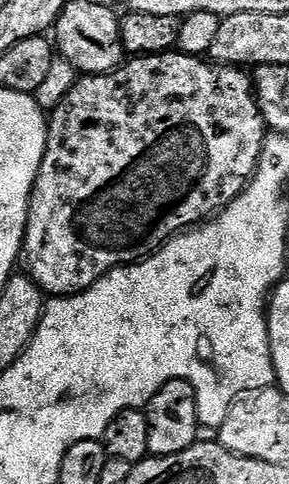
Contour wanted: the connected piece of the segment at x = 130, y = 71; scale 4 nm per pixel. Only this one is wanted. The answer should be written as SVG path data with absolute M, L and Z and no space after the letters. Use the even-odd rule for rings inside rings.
M171 50L127 59L113 72L86 74L74 83L61 104L57 104L49 113L46 149L34 188L30 191L30 209L26 219L26 233L22 239L21 259L24 264L26 260L25 271L47 297L74 296L85 288L92 287L114 268L145 260L173 236L211 219L219 210L227 208L243 192L254 175L254 167L258 165L268 127L262 120L261 110L258 109L251 77L242 72L245 71L238 66L219 66L217 63L207 62L202 56L189 56L184 51Z

